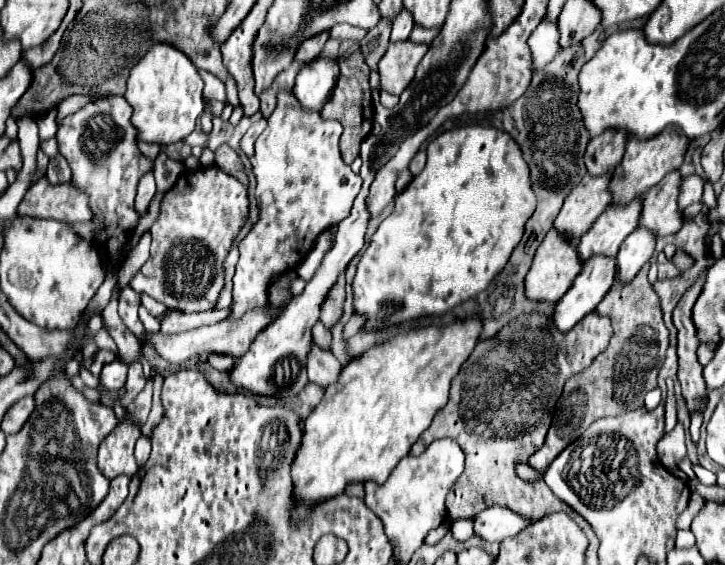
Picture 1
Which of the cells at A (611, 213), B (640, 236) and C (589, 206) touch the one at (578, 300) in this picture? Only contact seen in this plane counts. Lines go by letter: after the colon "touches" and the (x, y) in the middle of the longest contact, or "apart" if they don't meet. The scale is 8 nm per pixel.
A: touches (596, 255)
B: touches (615, 268)
C: apart

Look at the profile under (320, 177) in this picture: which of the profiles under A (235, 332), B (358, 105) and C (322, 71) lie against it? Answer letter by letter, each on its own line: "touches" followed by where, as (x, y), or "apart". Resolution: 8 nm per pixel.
A: touches (248, 311)
B: touches (339, 136)
C: touches (301, 106)

